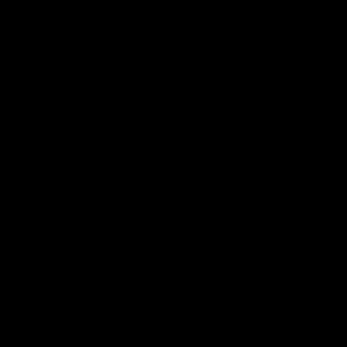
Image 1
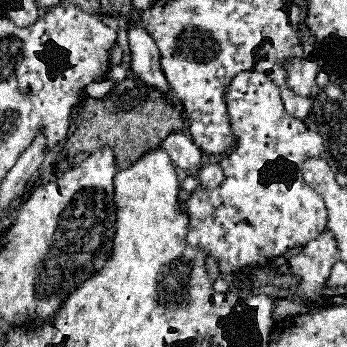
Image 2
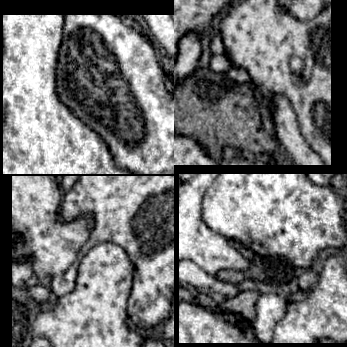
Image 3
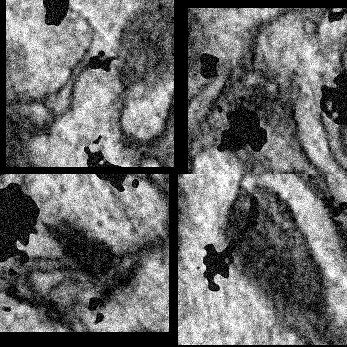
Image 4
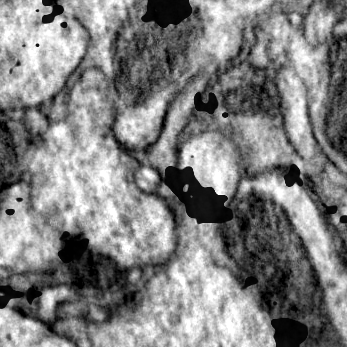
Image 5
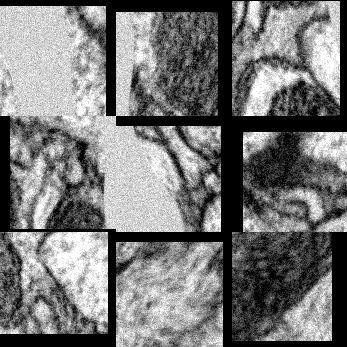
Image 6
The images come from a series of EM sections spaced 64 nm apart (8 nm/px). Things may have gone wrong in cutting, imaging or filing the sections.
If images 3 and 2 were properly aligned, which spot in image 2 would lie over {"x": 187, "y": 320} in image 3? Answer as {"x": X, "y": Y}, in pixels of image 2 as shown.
{"x": 338, "y": 325}

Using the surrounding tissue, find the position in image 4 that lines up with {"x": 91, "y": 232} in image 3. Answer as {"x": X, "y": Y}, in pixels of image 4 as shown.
{"x": 85, "y": 50}

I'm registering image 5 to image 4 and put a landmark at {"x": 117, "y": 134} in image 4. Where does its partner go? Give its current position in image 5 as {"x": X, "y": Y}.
{"x": 112, "y": 141}

